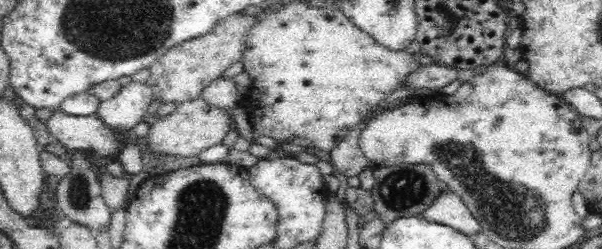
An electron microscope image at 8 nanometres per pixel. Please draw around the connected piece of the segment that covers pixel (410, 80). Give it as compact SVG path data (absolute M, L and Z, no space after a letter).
M444 64L422 65L406 77L404 86L437 92L456 78L455 69Z

